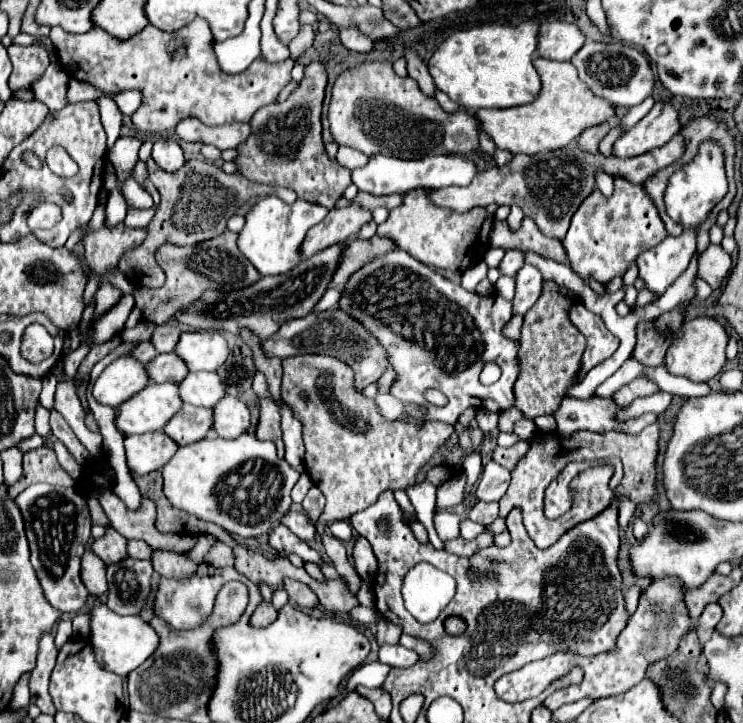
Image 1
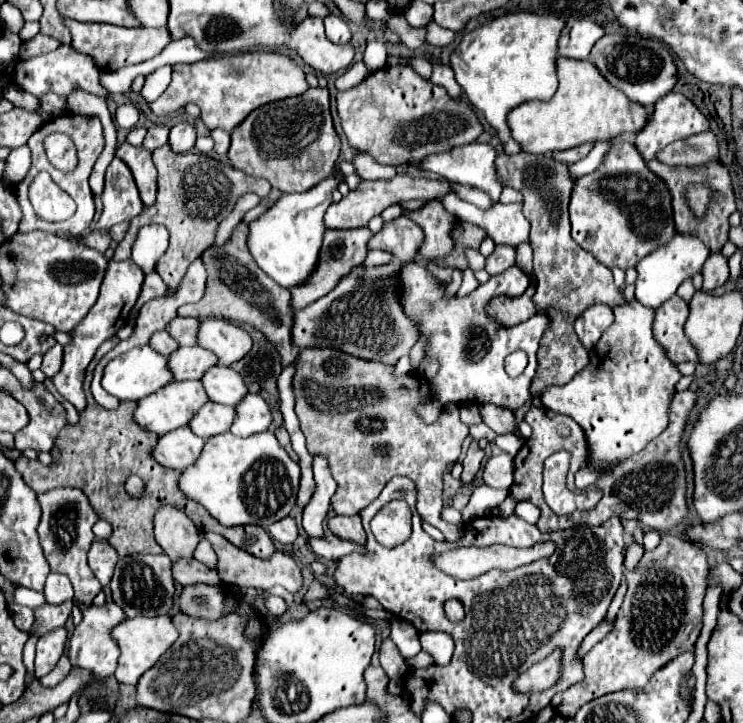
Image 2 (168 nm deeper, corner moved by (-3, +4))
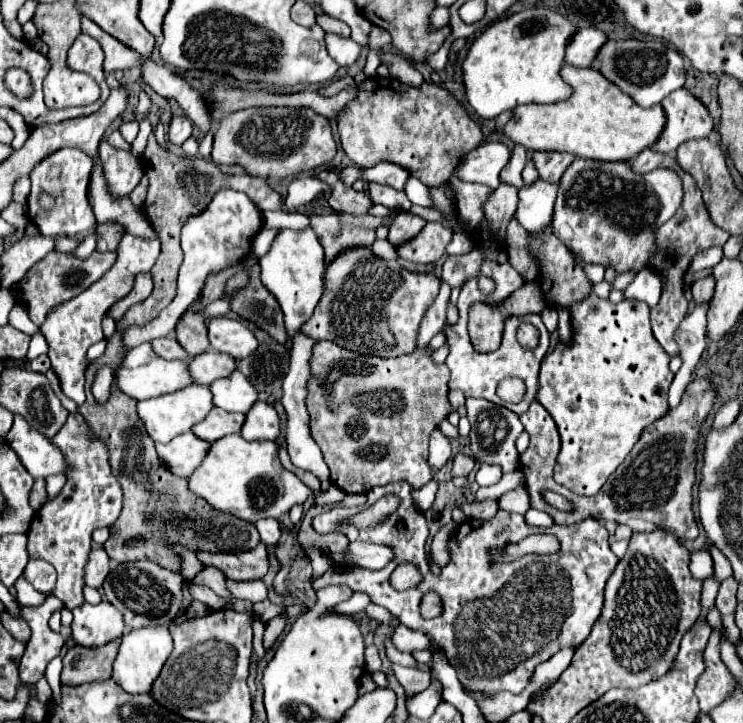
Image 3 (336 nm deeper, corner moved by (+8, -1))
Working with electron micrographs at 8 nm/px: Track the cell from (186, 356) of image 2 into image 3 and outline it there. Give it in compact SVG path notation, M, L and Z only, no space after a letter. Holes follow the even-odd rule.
M206 351L202 355L196 355L190 359L190 373L196 383L210 385L212 381L220 377L228 377L236 369L236 359L232 359L226 353L218 351Z

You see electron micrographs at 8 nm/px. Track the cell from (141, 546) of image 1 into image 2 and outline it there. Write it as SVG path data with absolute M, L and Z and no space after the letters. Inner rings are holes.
M173 506L159 508L159 524L155 524L155 540L171 558L191 558L203 534L191 524L183 510Z

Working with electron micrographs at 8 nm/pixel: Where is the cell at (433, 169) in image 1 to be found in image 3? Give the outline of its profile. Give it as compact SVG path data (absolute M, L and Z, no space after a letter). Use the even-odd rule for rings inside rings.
M498 141L480 143L466 155L460 167L460 179L492 185L492 189L496 189L500 185L500 171L506 167L508 161L510 149L504 143Z

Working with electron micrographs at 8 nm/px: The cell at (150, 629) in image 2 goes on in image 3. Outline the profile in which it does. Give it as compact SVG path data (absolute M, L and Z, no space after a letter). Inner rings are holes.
M168 627L130 631L122 637L122 645L114 661L112 679L128 693L150 693L152 683L158 679L160 669L164 667L170 653L172 653L172 637L170 637Z

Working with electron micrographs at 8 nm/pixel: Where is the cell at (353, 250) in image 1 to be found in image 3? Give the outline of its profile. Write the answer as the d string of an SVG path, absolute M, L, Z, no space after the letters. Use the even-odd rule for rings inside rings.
M400 211L392 219L388 241L392 245L400 245L404 241L409 241L423 229L425 224L426 221L423 218L412 214L410 211Z

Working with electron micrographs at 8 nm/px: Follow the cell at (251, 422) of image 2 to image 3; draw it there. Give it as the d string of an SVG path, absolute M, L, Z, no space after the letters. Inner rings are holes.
M258 401L248 413L246 413L246 423L240 435L248 441L254 439L266 439L266 441L276 441L280 435L280 417L276 409L264 401Z

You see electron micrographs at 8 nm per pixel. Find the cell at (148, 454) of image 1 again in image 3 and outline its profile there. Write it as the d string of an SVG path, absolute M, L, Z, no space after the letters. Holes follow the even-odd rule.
M192 431L174 437L170 443L156 443L158 457L176 473L178 477L190 477L194 469L204 461L210 451L210 443L198 439Z

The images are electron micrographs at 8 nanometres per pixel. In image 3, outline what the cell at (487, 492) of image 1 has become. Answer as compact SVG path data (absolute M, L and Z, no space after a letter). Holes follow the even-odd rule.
M480 465L476 473L476 481L480 483L480 487L490 487L498 483L500 477L502 477L502 469L498 465Z

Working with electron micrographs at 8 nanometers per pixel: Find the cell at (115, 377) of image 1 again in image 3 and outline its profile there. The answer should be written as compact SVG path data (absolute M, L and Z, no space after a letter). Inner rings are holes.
M142 343L142 345L134 347L128 353L128 357L122 361L120 369L116 371L116 377L118 377L120 389L124 393L128 393L128 397L134 397L138 401L158 397L158 395L166 395L166 393L174 393L174 391L180 391L180 389L194 383L190 373L188 373L188 359L184 359L184 361L166 361L166 359L158 357L152 351L150 343Z

